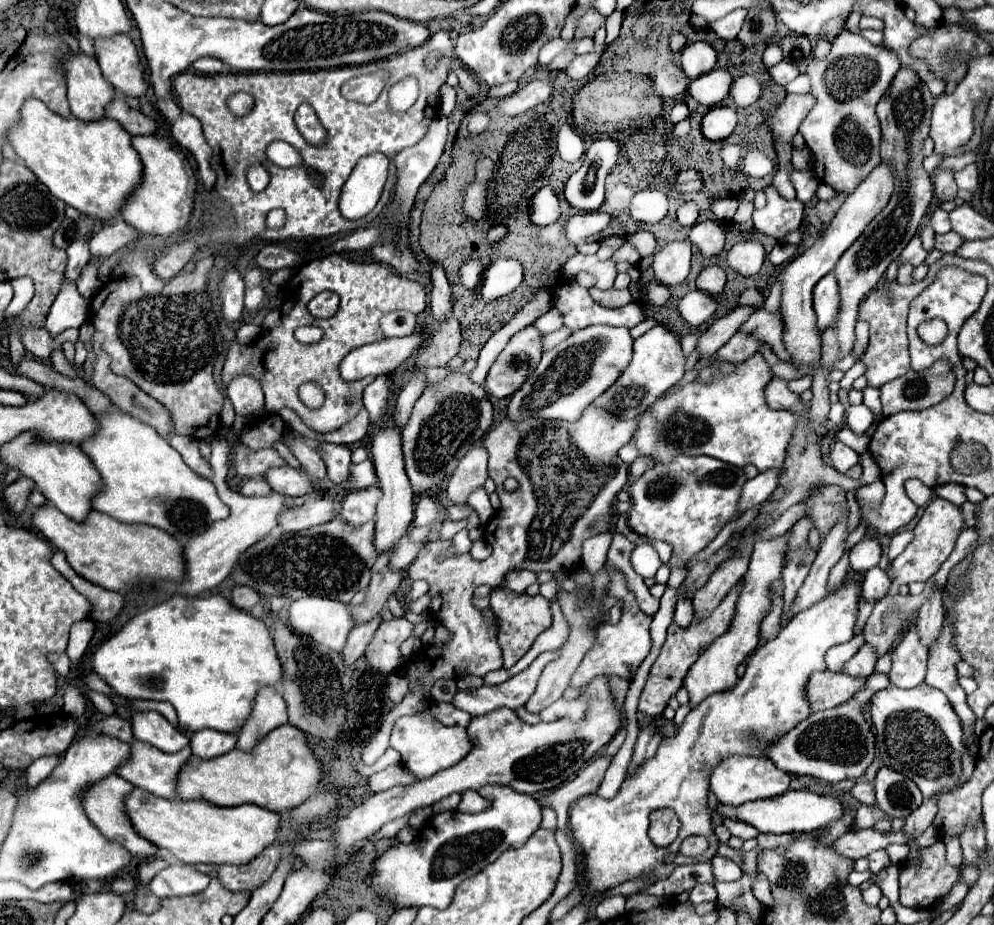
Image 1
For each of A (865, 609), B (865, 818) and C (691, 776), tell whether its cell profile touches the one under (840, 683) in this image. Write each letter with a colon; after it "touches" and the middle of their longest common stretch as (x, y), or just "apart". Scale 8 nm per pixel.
A: apart
B: apart
C: touches (806, 688)

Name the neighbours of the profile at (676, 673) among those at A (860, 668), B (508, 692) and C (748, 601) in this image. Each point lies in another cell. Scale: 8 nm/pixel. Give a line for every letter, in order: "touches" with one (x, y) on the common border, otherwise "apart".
A: apart
B: apart
C: touches (717, 637)

